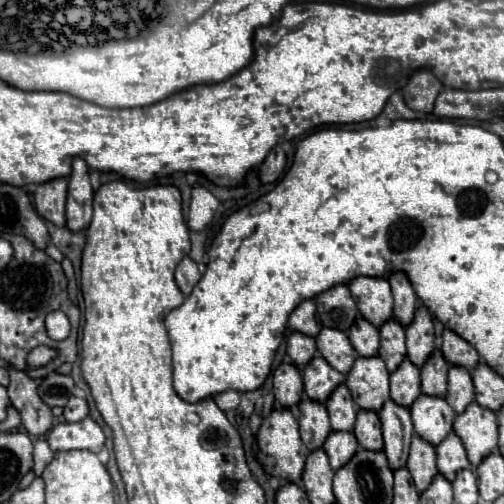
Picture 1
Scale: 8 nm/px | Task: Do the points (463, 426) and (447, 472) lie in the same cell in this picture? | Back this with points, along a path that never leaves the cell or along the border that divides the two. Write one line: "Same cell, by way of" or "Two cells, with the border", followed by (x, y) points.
Two cells, with the border (453, 431), (462, 441), (473, 469)

